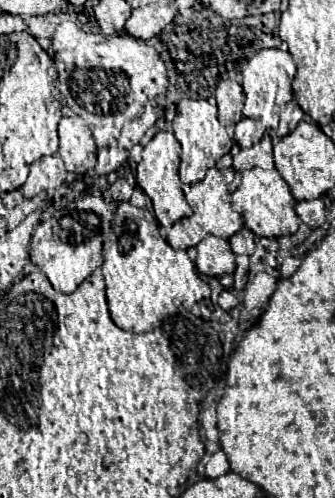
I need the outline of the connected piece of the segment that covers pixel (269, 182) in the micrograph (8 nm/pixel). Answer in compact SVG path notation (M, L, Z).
M264 168L244 170L240 186L230 194L230 204L244 218L246 228L256 236L280 238L294 234L298 230L298 216L292 206L294 198L288 184L278 174L278 170L264 170Z

